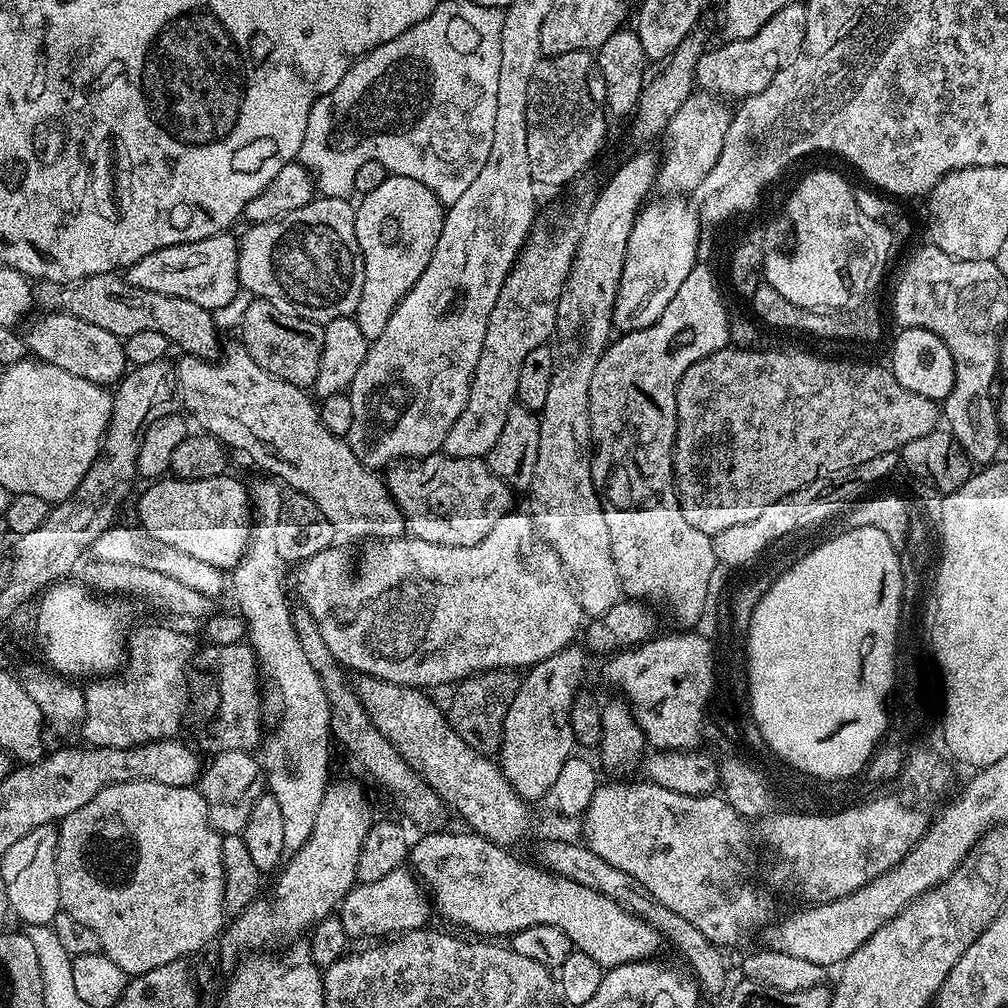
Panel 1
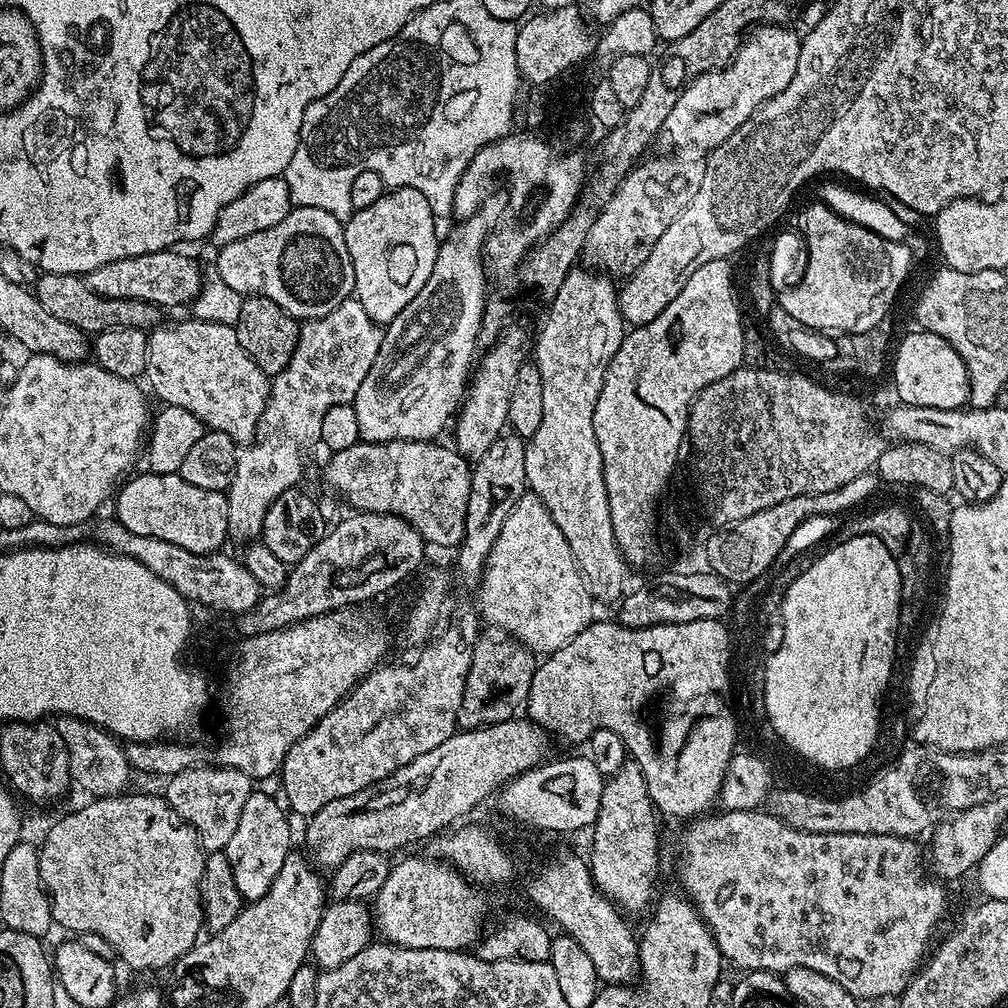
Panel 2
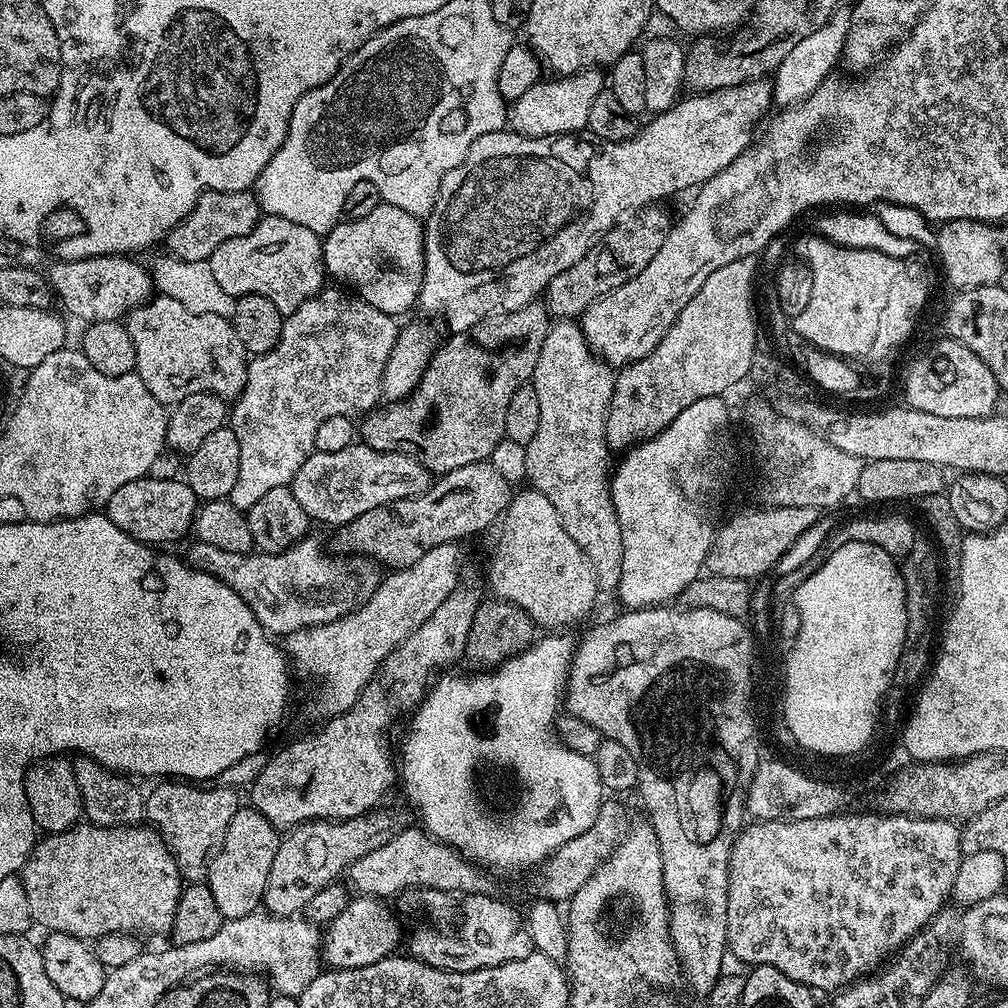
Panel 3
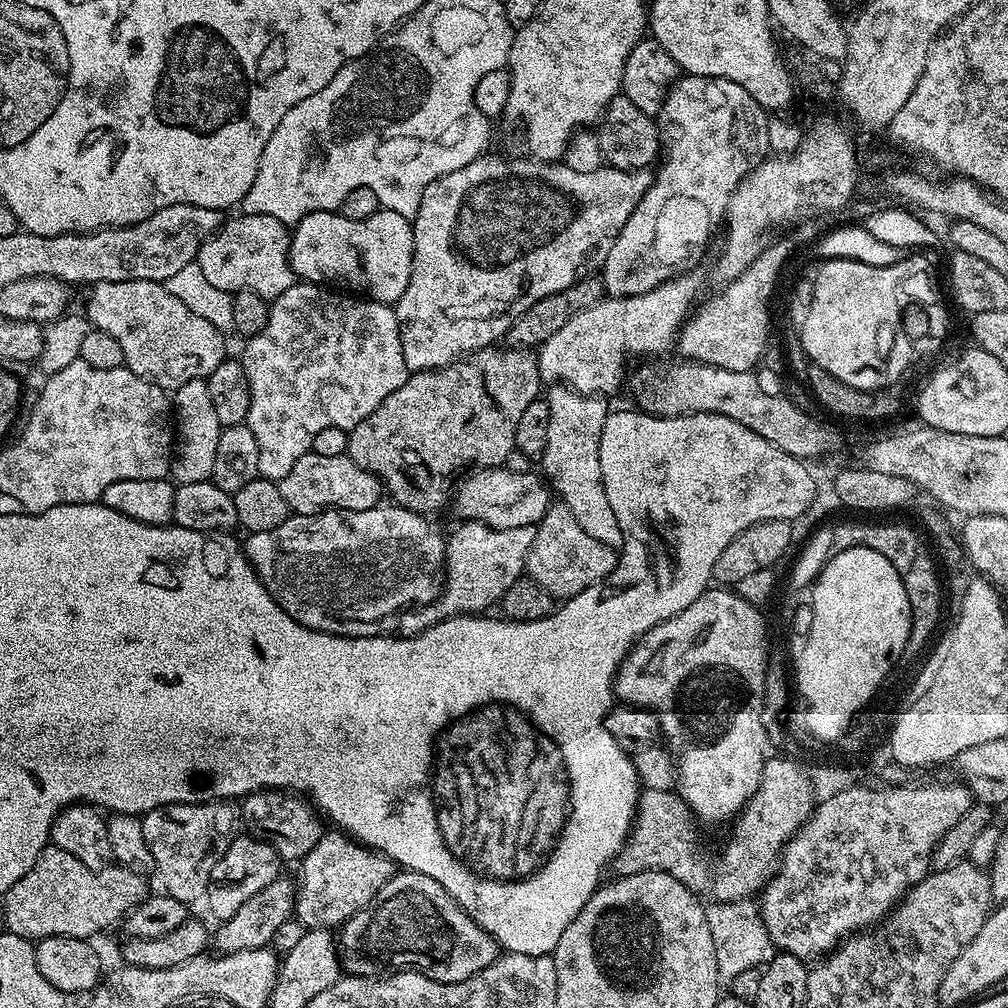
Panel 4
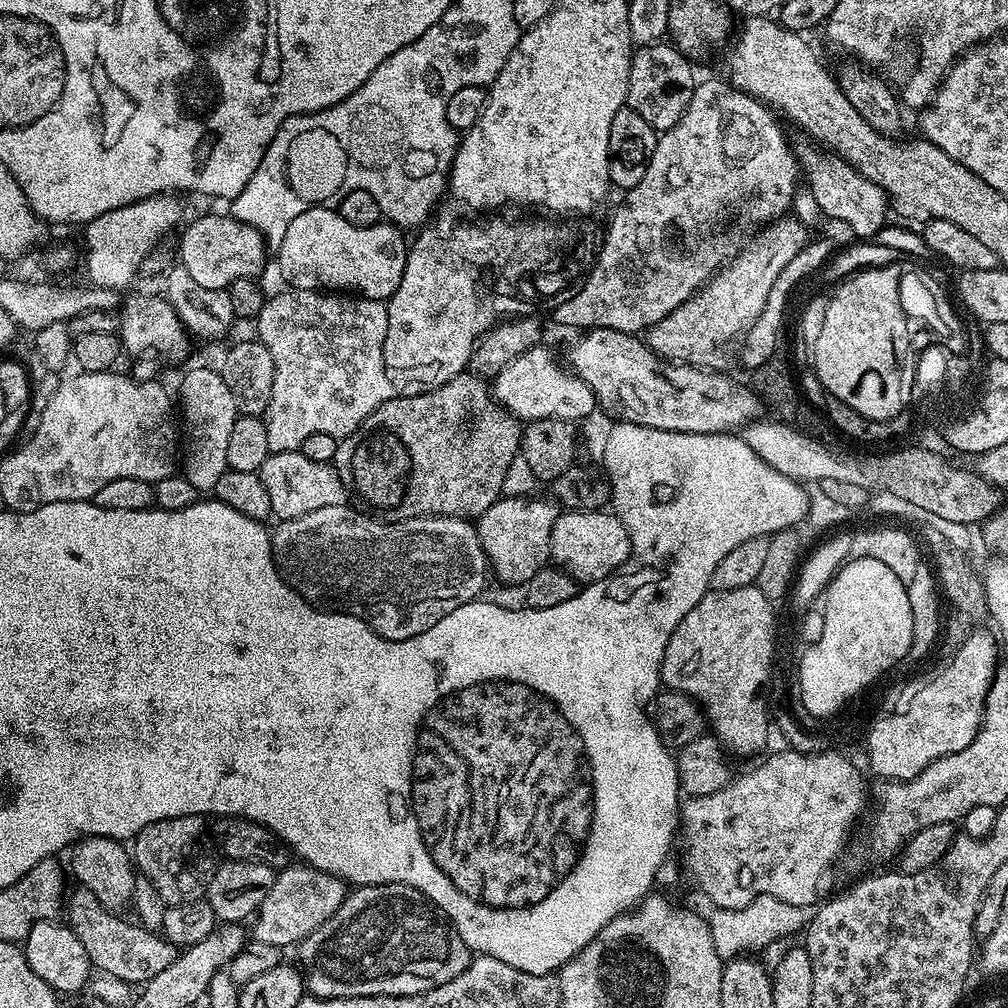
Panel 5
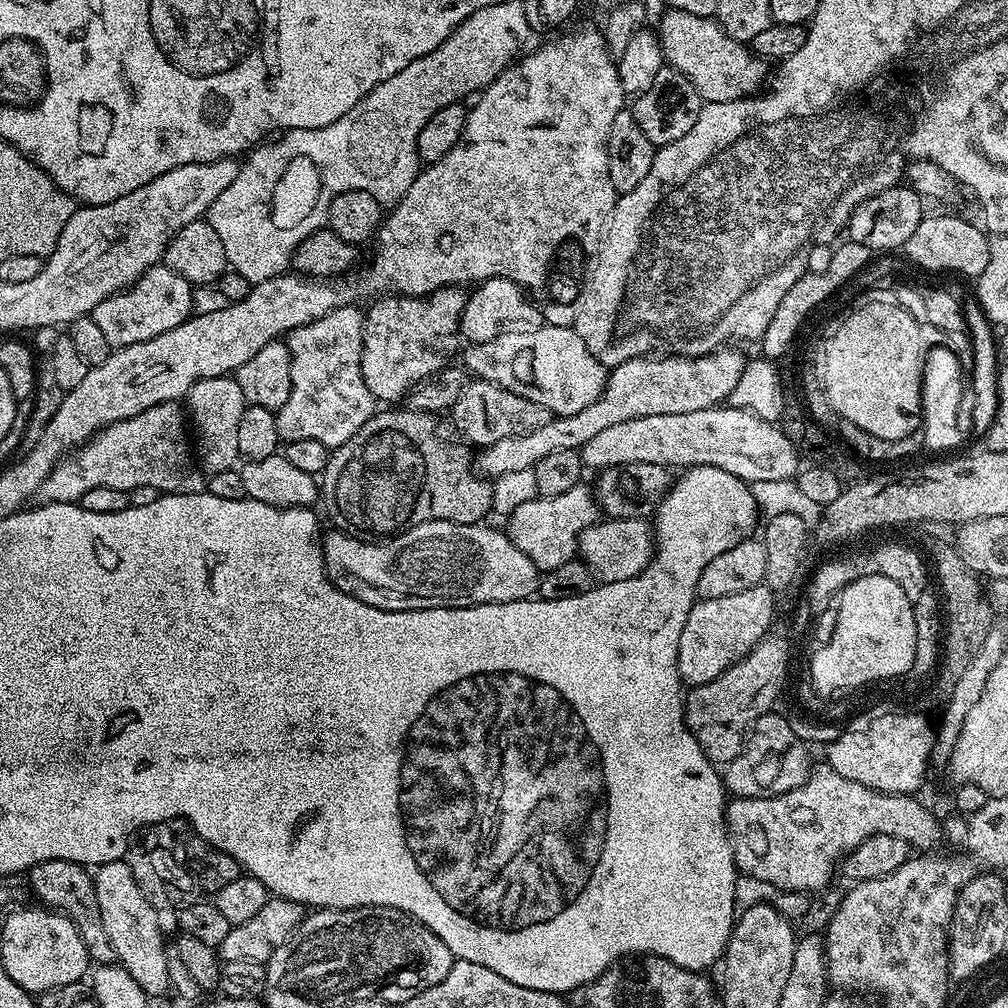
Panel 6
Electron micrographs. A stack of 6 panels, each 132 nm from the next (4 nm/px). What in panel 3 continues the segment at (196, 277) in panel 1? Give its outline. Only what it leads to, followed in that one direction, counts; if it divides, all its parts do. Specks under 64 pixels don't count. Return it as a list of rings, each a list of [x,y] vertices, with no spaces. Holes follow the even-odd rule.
[[[121,254],[56,262],[56,265],[46,272],[46,279],[58,304],[70,315],[77,316],[78,319],[84,320],[83,322],[120,320],[127,317],[131,309],[145,304],[154,295],[149,269],[136,260],[139,259]]]

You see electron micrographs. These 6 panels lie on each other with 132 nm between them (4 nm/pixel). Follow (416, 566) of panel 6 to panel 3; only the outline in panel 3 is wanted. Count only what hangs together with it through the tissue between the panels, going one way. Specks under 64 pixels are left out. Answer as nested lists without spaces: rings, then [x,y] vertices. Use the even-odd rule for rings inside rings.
[[[309,534],[304,539],[292,544],[284,552],[261,552],[253,550],[249,553],[231,553],[227,550],[218,550],[218,547],[207,545],[206,542],[196,540],[188,548],[186,560],[191,567],[202,570],[206,574],[216,576],[238,598],[242,598],[250,610],[254,610],[254,616],[264,631],[276,638],[289,636],[303,628],[313,628],[329,624],[335,620],[341,620],[346,614],[350,614],[355,608],[361,608],[372,597],[382,581],[382,568],[369,556],[359,554],[340,554],[344,556],[331,556],[322,545]]]

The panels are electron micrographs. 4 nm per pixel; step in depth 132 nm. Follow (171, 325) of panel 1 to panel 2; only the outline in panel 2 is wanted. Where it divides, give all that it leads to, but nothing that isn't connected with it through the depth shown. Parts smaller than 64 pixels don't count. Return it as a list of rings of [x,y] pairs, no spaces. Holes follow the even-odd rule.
[[[46,272],[39,277],[41,280],[34,285],[38,302],[54,318],[62,318],[62,322],[70,322],[70,326],[78,326],[86,334],[99,334],[106,328],[142,328],[151,330],[162,324],[159,304],[142,302],[141,300],[119,300],[103,296],[92,290],[87,279],[66,272]]]

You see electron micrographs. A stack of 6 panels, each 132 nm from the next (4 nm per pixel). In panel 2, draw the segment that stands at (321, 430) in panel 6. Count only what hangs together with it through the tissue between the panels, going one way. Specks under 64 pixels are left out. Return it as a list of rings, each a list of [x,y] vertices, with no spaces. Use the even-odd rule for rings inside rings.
[[[349,298],[342,306],[335,308],[317,320],[305,320],[300,324],[298,346],[290,358],[290,362],[280,371],[270,384],[268,405],[260,416],[255,440],[243,445],[236,453],[236,469],[232,484],[226,493],[228,498],[228,535],[234,541],[252,542],[263,533],[264,519],[272,503],[286,490],[297,487],[304,472],[304,447],[313,440],[319,441],[322,430],[322,418],[330,406],[350,404],[355,401],[358,386],[362,386],[362,378],[370,374],[370,366],[374,366],[374,358],[378,358],[380,343],[384,340],[381,325],[375,324],[366,314],[359,300]]]

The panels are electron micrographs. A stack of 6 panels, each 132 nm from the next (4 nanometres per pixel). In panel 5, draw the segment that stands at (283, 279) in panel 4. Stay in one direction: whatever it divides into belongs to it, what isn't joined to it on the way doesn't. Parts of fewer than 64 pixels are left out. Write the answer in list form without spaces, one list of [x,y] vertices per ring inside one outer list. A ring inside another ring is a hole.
[[[231,214],[224,216],[200,216],[187,221],[188,229],[180,236],[180,258],[178,264],[207,289],[228,289],[238,278],[251,280],[259,277],[264,268],[264,259],[270,252],[264,235],[256,228],[238,222]]]

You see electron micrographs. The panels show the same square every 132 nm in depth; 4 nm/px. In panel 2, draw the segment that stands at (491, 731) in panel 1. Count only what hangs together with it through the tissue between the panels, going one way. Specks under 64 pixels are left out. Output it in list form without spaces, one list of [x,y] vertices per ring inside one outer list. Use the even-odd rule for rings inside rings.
[[[496,634],[493,640],[477,639],[472,647],[470,670],[466,674],[466,686],[462,694],[462,706],[458,710],[457,725],[461,729],[484,728],[487,724],[497,724],[503,720],[513,719],[517,715],[516,707],[523,705],[528,698],[530,682],[536,673],[537,657],[529,652],[519,640],[503,634]]]

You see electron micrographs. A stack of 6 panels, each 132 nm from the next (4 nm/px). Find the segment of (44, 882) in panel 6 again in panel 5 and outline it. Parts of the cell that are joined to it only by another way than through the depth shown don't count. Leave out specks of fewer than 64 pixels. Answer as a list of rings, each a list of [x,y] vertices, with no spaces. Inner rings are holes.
[[[79,886],[73,889],[66,900],[66,924],[72,929],[78,942],[82,942],[88,955],[88,963],[97,973],[113,976],[130,986],[143,986],[147,980],[154,978],[154,974],[162,974],[162,970],[166,970],[166,966],[176,960],[177,945],[148,931],[139,923],[131,919],[123,920],[120,917],[123,915],[104,908],[94,898],[94,894],[90,894],[90,890]]]

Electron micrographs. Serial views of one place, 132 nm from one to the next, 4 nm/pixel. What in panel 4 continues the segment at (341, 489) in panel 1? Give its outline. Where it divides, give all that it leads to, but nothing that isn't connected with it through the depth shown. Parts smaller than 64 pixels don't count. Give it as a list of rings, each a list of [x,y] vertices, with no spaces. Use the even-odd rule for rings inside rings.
[[[140,280],[98,281],[91,285],[90,290],[92,293],[88,296],[86,310],[89,325],[110,334],[110,338],[118,341],[118,346],[122,346],[123,367],[139,376],[147,376],[159,388],[175,390],[191,380],[203,380],[225,360],[225,333],[192,314],[185,303],[180,302],[163,283]]]

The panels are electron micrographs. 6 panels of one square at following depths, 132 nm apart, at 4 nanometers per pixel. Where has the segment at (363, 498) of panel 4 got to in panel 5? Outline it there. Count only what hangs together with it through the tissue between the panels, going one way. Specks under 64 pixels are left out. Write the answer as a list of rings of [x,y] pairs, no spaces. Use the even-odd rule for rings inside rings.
[[[274,452],[262,462],[259,470],[262,486],[270,498],[272,516],[277,521],[293,520],[310,510],[322,510],[322,506],[338,506],[345,503],[346,486],[332,464],[310,462],[301,452]]]

